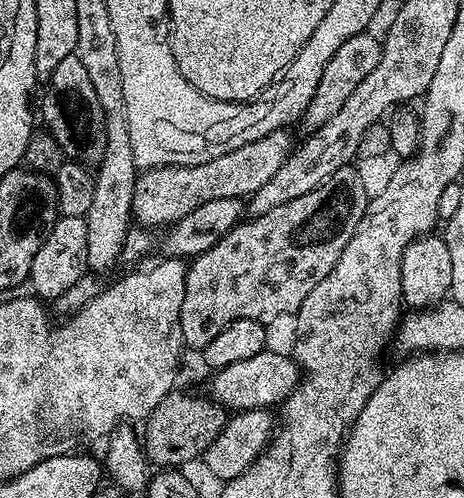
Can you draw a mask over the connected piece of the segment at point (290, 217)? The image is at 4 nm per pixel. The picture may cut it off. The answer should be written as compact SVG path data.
M347 166L335 170L308 194L275 206L268 214L245 219L231 228L217 244L210 246L210 250L187 265L186 298L180 315L185 349L204 349L235 320L250 318L268 326L271 320L279 316L291 317L300 309L302 302L306 302L306 294L310 294L310 290L314 290L314 286L318 286L318 282L338 266L338 258L342 258L346 242L354 238L354 230L358 230L358 222L362 222L362 214L368 208L370 192L364 189L364 180L354 169Z

